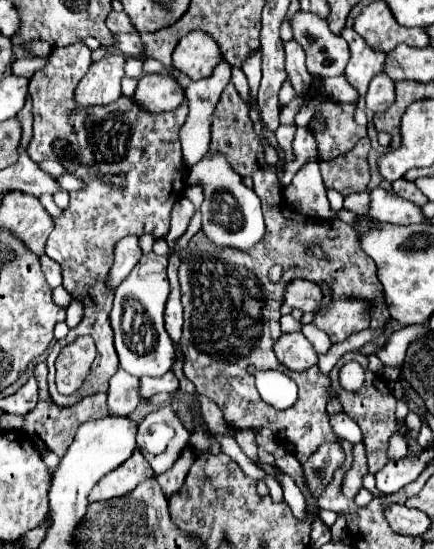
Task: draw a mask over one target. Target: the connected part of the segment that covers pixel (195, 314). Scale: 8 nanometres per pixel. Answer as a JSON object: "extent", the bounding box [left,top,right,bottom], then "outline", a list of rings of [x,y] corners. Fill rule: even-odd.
{"extent":[179,82,383,467],"outline":[[[230,82],[220,95],[219,101],[213,111],[213,123],[211,123],[211,145],[207,151],[207,157],[211,157],[213,153],[221,153],[223,157],[227,157],[227,161],[231,163],[231,167],[237,169],[239,175],[243,177],[251,177],[253,179],[253,191],[259,195],[261,205],[263,205],[263,217],[265,217],[265,237],[263,241],[259,241],[259,245],[255,245],[255,249],[243,253],[239,249],[227,249],[227,247],[219,247],[213,241],[209,241],[203,231],[197,231],[191,241],[187,243],[185,251],[179,251],[179,283],[181,283],[181,303],[185,309],[185,323],[183,323],[183,337],[179,341],[179,349],[185,355],[183,361],[183,373],[189,381],[195,383],[197,393],[209,397],[211,401],[217,403],[217,407],[223,411],[223,417],[227,421],[227,425],[231,429],[257,429],[257,427],[269,427],[273,431],[273,435],[277,437],[277,441],[281,445],[293,443],[293,455],[299,461],[307,461],[323,443],[337,443],[343,447],[345,451],[345,461],[343,467],[351,467],[353,455],[351,455],[351,447],[353,443],[349,441],[339,441],[339,437],[333,433],[329,419],[327,419],[327,411],[325,405],[329,401],[329,397],[333,395],[333,389],[329,385],[329,377],[323,375],[319,371],[317,365],[313,365],[307,371],[295,373],[289,371],[287,367],[279,365],[275,353],[273,353],[273,343],[277,341],[277,337],[281,335],[281,325],[279,325],[279,309],[283,303],[283,295],[285,289],[289,285],[289,281],[295,279],[307,279],[313,281],[317,285],[327,285],[331,289],[331,299],[339,299],[339,297],[359,297],[361,301],[367,301],[371,305],[375,305],[375,299],[383,293],[383,287],[377,279],[377,267],[375,261],[371,257],[367,257],[367,253],[363,253],[361,245],[359,245],[359,237],[357,233],[343,221],[333,219],[333,221],[325,221],[325,219],[311,219],[305,215],[295,213],[291,207],[283,205],[283,193],[281,193],[281,185],[275,173],[275,167],[267,165],[265,157],[263,157],[263,145],[261,139],[257,137],[255,129],[253,129],[253,121],[249,117],[249,107],[245,101],[239,96],[234,85]],[[309,243],[319,243],[323,245],[323,251],[327,253],[327,261],[317,261],[315,257],[305,253],[305,245]],[[281,263],[285,267],[285,275],[281,279],[279,285],[271,285],[267,281],[267,271],[271,265]],[[267,369],[279,369],[283,371],[289,379],[293,379],[299,387],[299,399],[291,409],[285,411],[277,411],[275,407],[271,407],[269,403],[265,403],[261,399],[261,395],[257,393],[255,387],[255,371],[267,371]]]}

